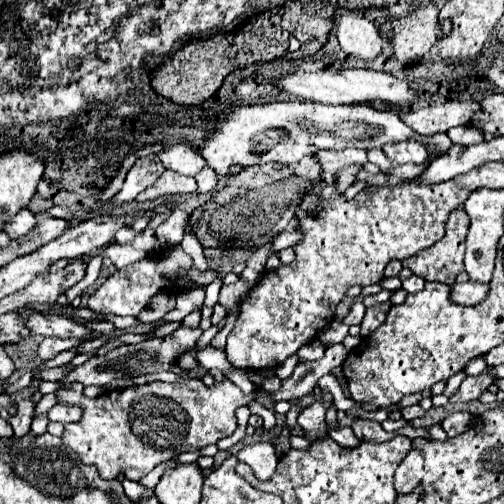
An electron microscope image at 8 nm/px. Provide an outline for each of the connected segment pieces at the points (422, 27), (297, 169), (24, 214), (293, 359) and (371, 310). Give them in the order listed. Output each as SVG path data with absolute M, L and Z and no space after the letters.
M426 4L406 18L392 22L392 48L400 64L410 64L430 52L430 48L444 36L438 22L438 8Z
M304 156L296 164L264 164L250 166L236 176L230 176L226 186L216 192L214 200L206 204L206 210L194 228L198 240L204 246L218 246L220 242L234 242L240 248L260 248L278 236L294 218L296 208L304 196L322 182L322 166L316 156Z
M24 208L24 210L20 210L20 212L8 222L8 228L4 228L4 232L6 232L10 238L22 238L22 236L26 236L28 232L32 232L32 230L36 228L36 224L38 224L36 214L34 214L32 210Z
M293 354L275 369L277 377L281 380L287 379L291 376L297 364L298 356L297 354Z
M384 302L384 304L374 304L366 308L364 318L362 320L362 336L370 336L384 320L386 320L386 314L388 310L392 308L392 302Z

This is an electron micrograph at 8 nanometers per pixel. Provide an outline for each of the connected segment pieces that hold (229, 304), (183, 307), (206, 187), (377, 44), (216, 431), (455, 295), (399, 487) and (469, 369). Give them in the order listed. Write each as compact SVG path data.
M239 278L235 283L229 285L223 284L220 290L218 303L227 310L232 309L241 304L247 293L246 281Z
M192 288L188 292L180 292L176 298L176 308L164 316L166 322L170 320L182 320L194 310L202 310L204 306L204 288Z
M206 166L202 172L196 174L196 180L198 180L198 194L200 196L206 196L216 190L216 176L214 176L212 168Z
M346 12L340 16L338 42L346 54L366 62L372 62L384 48L378 28L364 16L364 12Z
M186 378L178 384L148 382L132 388L106 390L96 398L86 398L81 383L66 386L64 382L60 382L54 394L58 398L58 404L78 406L82 410L82 418L78 422L64 424L62 444L74 450L84 460L84 464L94 464L104 480L114 480L118 478L118 474L124 474L128 480L140 480L156 464L170 460L184 448L202 448L206 444L216 444L224 436L232 436L232 432L236 430L236 408L246 406L250 400L254 400L254 396L244 396L242 390L230 380L224 380L218 386L214 384L208 388L202 384L200 378Z
M464 282L464 284L454 284L452 286L452 300L464 306L480 304L488 296L490 286L488 284L476 284L476 282Z
M410 450L394 474L394 488L398 494L410 494L420 484L424 476L422 466L424 466L424 458L420 456L420 452Z
M484 358L470 360L470 364L464 368L464 372L470 374L470 376L478 376L478 374L482 374L482 372L486 372L486 370L488 370L488 364L486 364Z

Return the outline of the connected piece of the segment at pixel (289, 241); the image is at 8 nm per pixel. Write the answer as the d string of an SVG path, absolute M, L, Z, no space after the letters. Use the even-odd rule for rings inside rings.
M284 230L276 240L274 240L274 252L276 250L284 250L284 248L288 248L288 246L296 246L300 240L304 238L304 234L302 232L298 232L298 230Z

